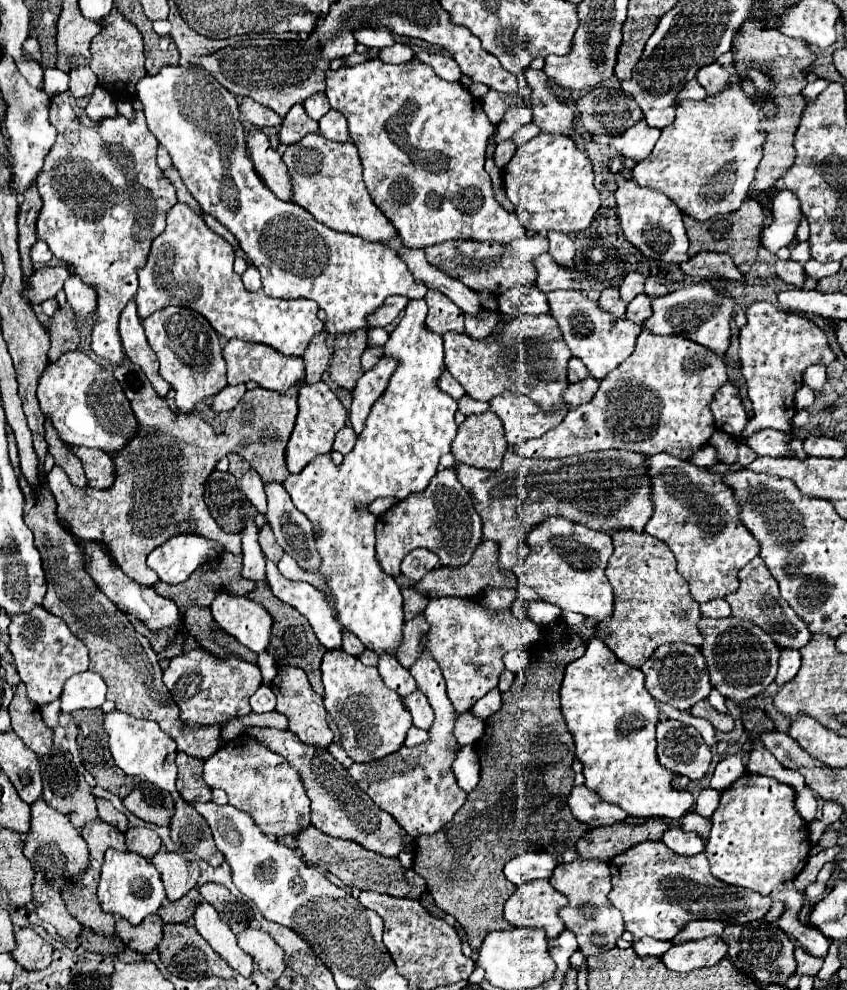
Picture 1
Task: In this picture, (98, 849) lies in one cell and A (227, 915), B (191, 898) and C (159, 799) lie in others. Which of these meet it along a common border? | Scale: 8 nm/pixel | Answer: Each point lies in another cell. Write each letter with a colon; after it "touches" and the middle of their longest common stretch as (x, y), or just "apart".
A: apart
B: apart
C: apart

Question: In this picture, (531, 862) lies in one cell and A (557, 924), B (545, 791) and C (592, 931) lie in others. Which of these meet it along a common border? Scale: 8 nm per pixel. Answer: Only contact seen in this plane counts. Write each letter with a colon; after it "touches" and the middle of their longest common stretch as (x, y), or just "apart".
A: touches (532, 880)
B: touches (512, 858)
C: touches (553, 869)

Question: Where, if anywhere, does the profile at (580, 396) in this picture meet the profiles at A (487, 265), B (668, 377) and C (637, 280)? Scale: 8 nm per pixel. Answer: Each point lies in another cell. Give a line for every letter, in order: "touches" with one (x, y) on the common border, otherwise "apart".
A: apart
B: touches (587, 401)
C: apart

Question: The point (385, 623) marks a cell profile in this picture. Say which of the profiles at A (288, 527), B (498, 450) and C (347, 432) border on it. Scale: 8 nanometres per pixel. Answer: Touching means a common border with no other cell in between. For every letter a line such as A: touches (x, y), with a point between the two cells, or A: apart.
A: touches (308, 519)
B: touches (454, 437)
C: touches (353, 447)

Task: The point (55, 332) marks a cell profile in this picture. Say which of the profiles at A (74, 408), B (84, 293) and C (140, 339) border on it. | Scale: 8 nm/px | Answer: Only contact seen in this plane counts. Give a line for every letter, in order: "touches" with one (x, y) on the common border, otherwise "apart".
A: touches (62, 355)
B: touches (72, 310)
C: apart

